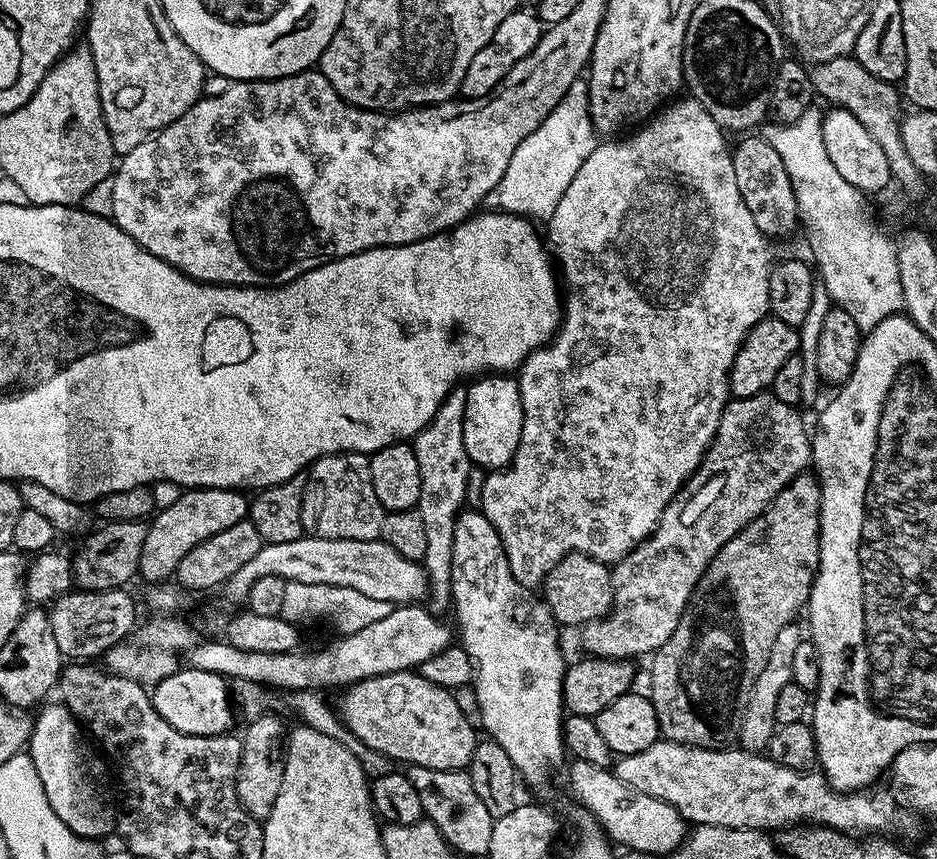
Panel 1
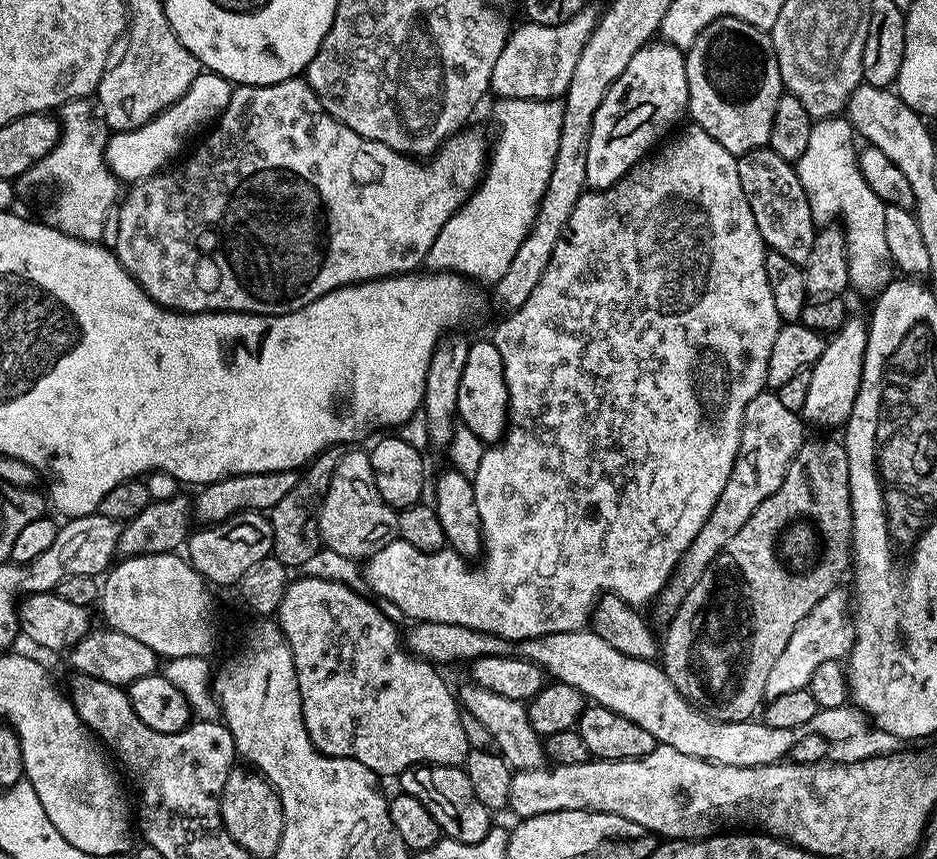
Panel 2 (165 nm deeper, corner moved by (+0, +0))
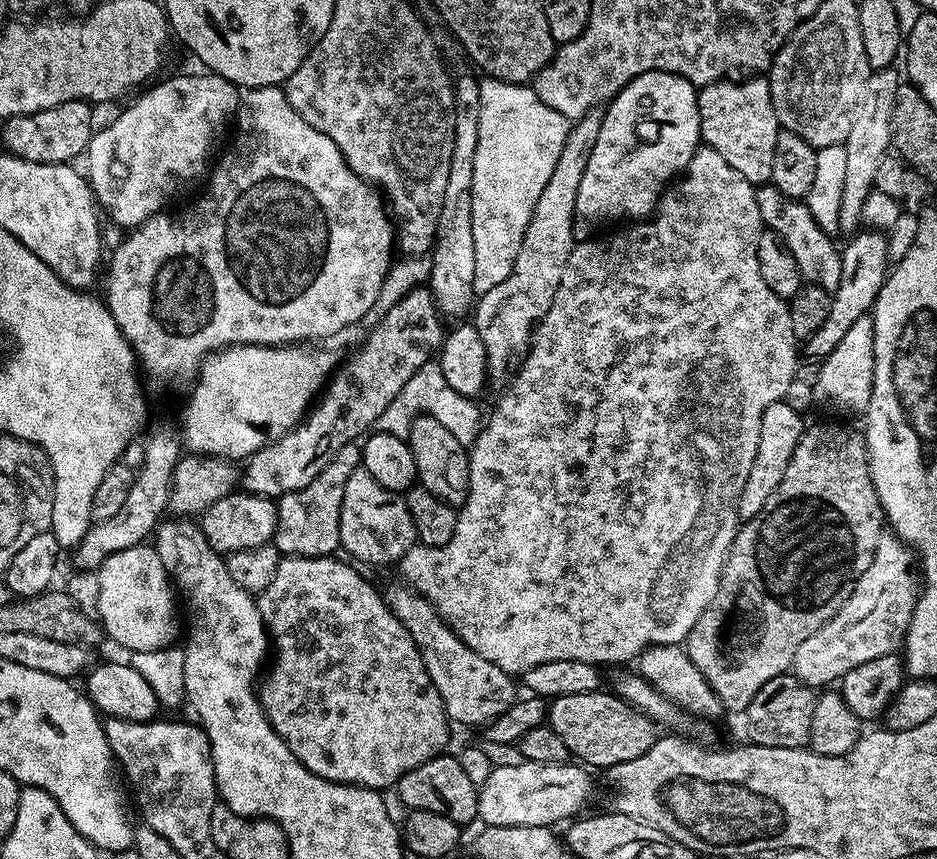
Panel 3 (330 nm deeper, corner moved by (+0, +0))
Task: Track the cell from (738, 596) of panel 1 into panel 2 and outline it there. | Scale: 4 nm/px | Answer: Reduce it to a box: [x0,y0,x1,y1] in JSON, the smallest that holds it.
[662,439,852,723]

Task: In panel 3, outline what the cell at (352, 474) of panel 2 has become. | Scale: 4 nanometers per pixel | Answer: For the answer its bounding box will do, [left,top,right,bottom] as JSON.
[340,466,417,565]

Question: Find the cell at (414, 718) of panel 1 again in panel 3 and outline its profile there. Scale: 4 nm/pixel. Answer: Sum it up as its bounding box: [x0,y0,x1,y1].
[256,555,450,789]

